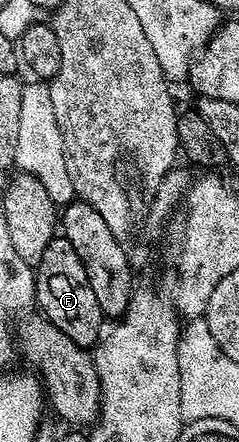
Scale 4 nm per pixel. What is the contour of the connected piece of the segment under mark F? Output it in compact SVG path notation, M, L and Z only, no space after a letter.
M52 238L45 252L37 259L35 302L43 317L48 318L58 330L65 332L65 336L69 336L73 344L91 348L100 341L105 330L105 315L93 293L93 284L89 284L89 276L85 276L85 264L81 264L77 248L73 248L67 238Z

